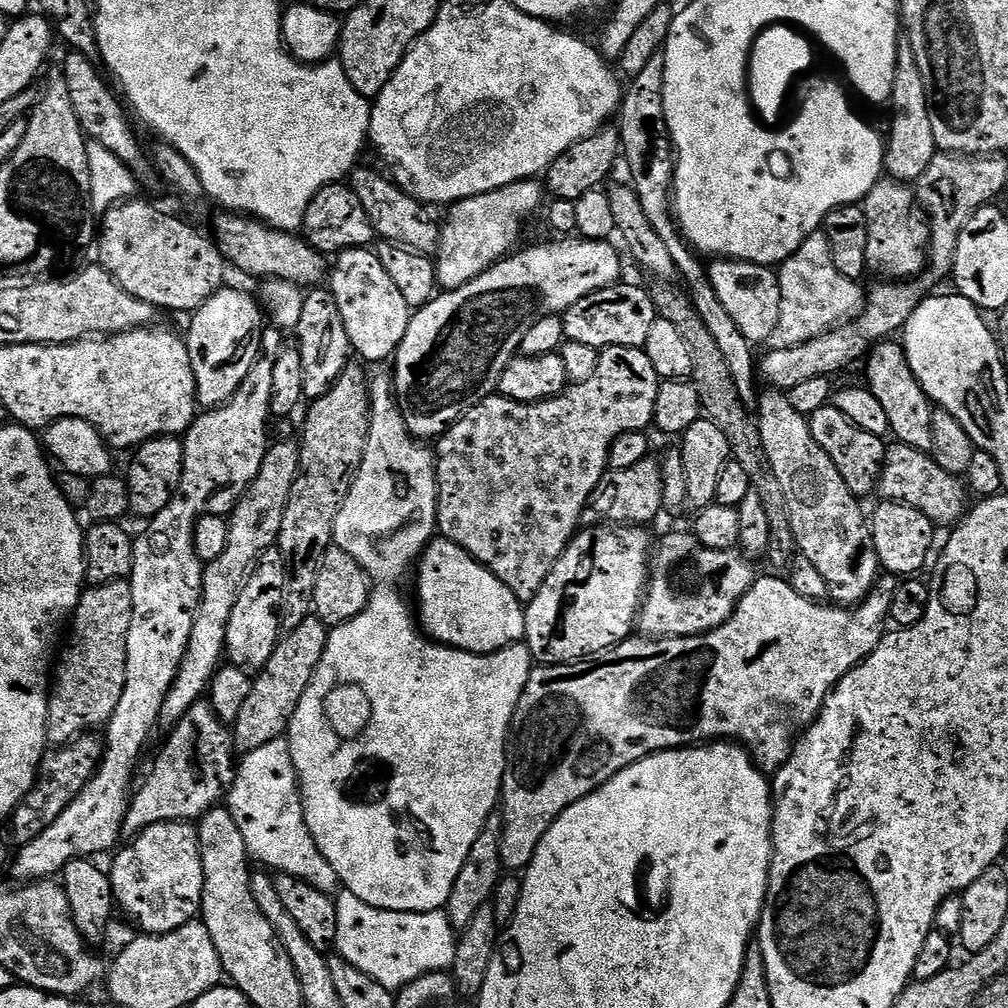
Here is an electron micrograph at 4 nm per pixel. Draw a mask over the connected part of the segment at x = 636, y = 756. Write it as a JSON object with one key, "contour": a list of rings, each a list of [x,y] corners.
{"contour":[[[776,574],[771,575],[761,575],[753,580],[750,590],[746,590],[746,594],[738,602],[732,617],[722,626],[704,632],[701,636],[665,636],[663,638],[639,638],[640,640],[629,638],[623,640],[621,644],[615,644],[614,647],[606,649],[599,656],[567,664],[546,664],[533,667],[530,678],[520,693],[520,701],[512,719],[512,730],[508,733],[508,753],[506,754],[506,770],[504,771],[502,789],[504,829],[500,839],[500,863],[505,869],[527,869],[528,864],[534,858],[536,848],[546,834],[546,830],[550,830],[550,826],[567,808],[574,806],[574,802],[586,798],[590,793],[597,792],[607,780],[613,780],[622,770],[626,770],[632,764],[637,764],[638,761],[644,760],[656,752],[700,746],[705,742],[735,742],[747,748],[748,755],[756,761],[761,772],[774,774],[783,766],[790,758],[796,741],[816,720],[826,698],[836,689],[838,681],[846,678],[846,674],[850,670],[863,664],[865,658],[876,649],[878,642],[886,635],[884,624],[889,623],[888,611],[890,610],[890,602],[894,598],[894,590],[898,580],[891,574],[881,575],[877,579],[876,587],[872,589],[872,593],[859,604],[855,606],[833,606],[828,602],[802,598],[802,594],[798,594],[798,590],[790,587],[787,579]]]}

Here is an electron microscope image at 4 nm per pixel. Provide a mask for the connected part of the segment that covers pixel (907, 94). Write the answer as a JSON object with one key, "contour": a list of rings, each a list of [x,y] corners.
{"contour":[[[907,42],[901,43],[896,55],[896,73],[894,74],[894,90],[890,101],[892,108],[892,125],[886,132],[884,150],[884,168],[893,180],[915,182],[926,174],[926,166],[938,154],[934,142],[934,129],[930,126],[930,110],[926,106],[926,82],[922,82],[922,70],[918,70],[918,58],[914,58],[914,50]]]}

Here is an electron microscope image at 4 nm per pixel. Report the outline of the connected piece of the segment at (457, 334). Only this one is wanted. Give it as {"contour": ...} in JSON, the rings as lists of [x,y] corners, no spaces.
{"contour":[[[556,238],[553,244],[536,244],[533,248],[521,247],[519,250],[513,251],[511,254],[505,256],[503,260],[499,260],[497,264],[487,268],[478,278],[474,278],[470,282],[463,284],[461,288],[456,288],[452,291],[441,291],[432,297],[432,300],[425,308],[415,309],[411,313],[408,325],[406,326],[406,338],[402,338],[402,342],[396,348],[396,355],[394,357],[394,365],[396,364],[396,372],[394,371],[396,400],[400,404],[404,420],[408,423],[408,428],[412,431],[413,436],[424,442],[435,441],[437,438],[443,436],[457,420],[464,417],[475,404],[481,404],[486,397],[493,395],[499,389],[502,370],[506,370],[509,362],[516,359],[522,346],[522,338],[526,338],[526,333],[530,330],[530,326],[534,326],[534,322],[538,322],[547,316],[560,316],[567,308],[574,306],[574,302],[578,302],[598,290],[608,288],[610,285],[617,283],[621,279],[620,256],[616,253],[614,245],[615,243],[607,240]]]}

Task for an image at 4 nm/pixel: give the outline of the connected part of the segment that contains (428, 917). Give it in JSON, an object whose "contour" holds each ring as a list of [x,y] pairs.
{"contour":[[[347,890],[341,891],[335,901],[338,910],[335,951],[350,966],[378,982],[378,986],[399,990],[431,972],[448,972],[456,961],[458,932],[448,921],[447,911],[391,912],[370,906]]]}

